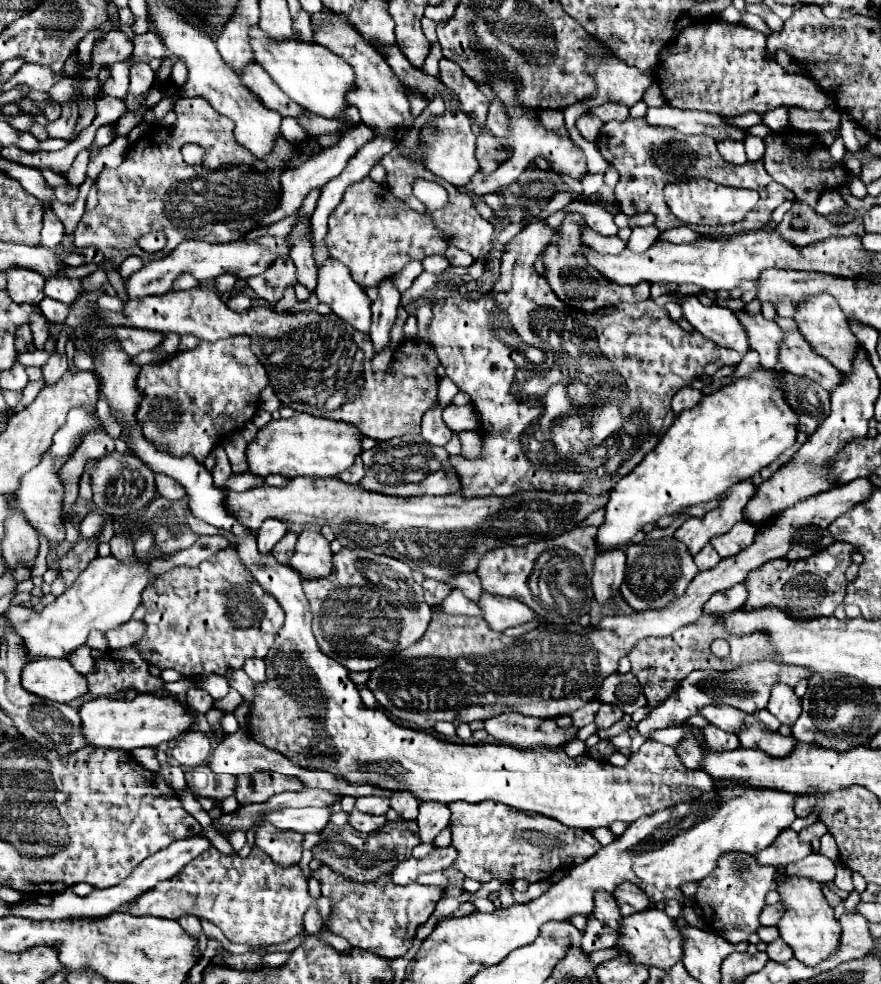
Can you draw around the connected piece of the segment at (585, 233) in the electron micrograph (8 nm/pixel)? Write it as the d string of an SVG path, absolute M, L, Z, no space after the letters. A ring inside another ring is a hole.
M588 226L582 230L581 240L600 254L620 254L626 248L618 236L602 236Z

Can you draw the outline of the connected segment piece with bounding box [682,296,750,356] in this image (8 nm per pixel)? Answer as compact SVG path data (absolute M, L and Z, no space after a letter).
M688 296L682 304L684 318L708 340L736 350L744 356L750 350L748 334L736 314L724 306L704 306L696 296Z

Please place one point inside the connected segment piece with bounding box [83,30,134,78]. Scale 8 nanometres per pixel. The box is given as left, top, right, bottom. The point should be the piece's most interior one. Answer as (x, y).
(113, 47)

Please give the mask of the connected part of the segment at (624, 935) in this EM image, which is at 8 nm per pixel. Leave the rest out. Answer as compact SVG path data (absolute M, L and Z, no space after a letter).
M650 908L632 916L626 916L620 928L620 940L618 946L624 948L630 956L632 962L642 962L648 966L656 966L656 968L670 968L672 964L676 964L678 960L682 960L684 956L684 934L678 928L676 920L670 918L664 910L660 908Z

